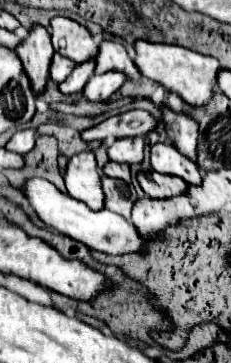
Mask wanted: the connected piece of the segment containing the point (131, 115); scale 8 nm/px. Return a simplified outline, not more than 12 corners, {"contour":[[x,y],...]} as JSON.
{"contour":[[144,110],[112,116],[84,130],[82,140],[134,138],[156,130]]}

